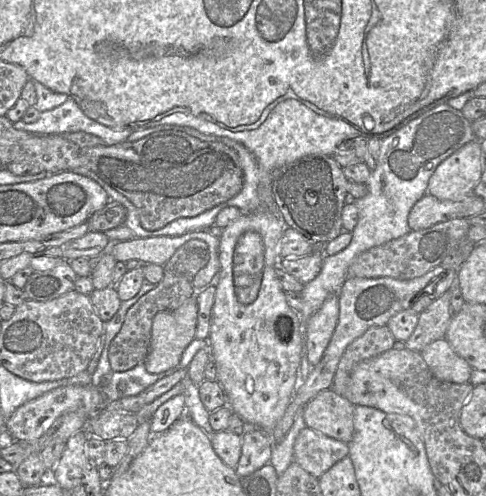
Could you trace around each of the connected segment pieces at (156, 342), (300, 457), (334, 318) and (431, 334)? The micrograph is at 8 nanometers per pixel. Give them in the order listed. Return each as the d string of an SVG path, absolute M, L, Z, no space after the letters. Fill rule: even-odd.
M196 295L177 309L155 315L150 349L144 361L149 373L158 374L178 367L184 350L195 338L197 316Z
M309 427L302 429L294 442L294 462L316 478L348 454L346 443Z
M328 297L305 322L305 340L309 364L315 366L326 350L339 318L339 297Z
M446 291L419 313L418 323L413 333L403 343L405 348L421 352L433 341L445 338L453 316L450 298L451 292Z

